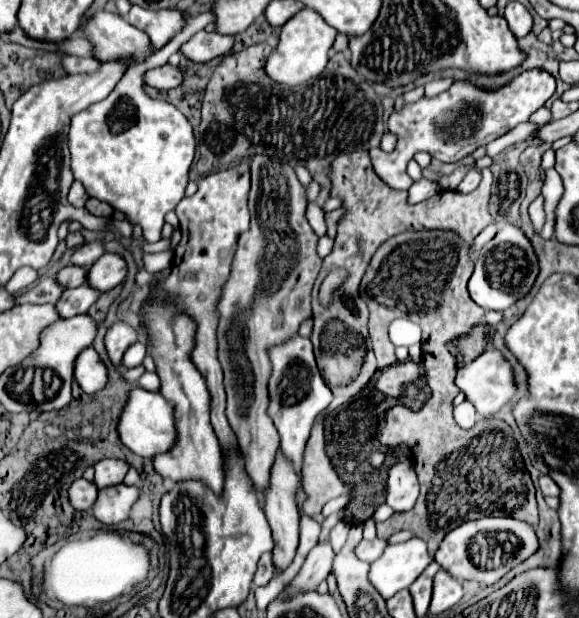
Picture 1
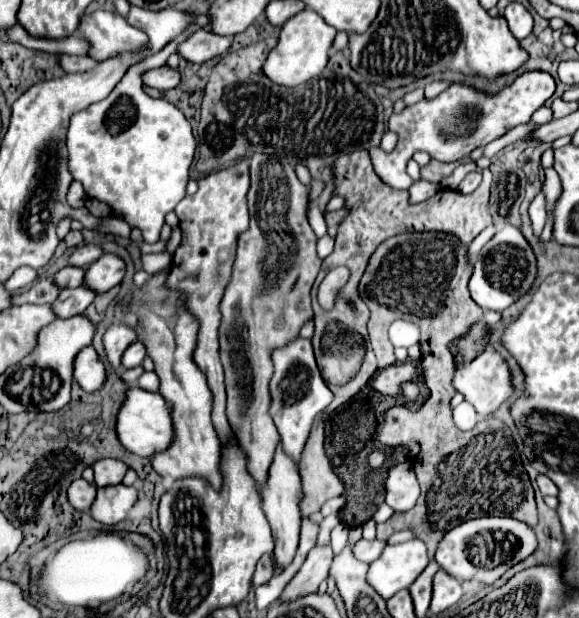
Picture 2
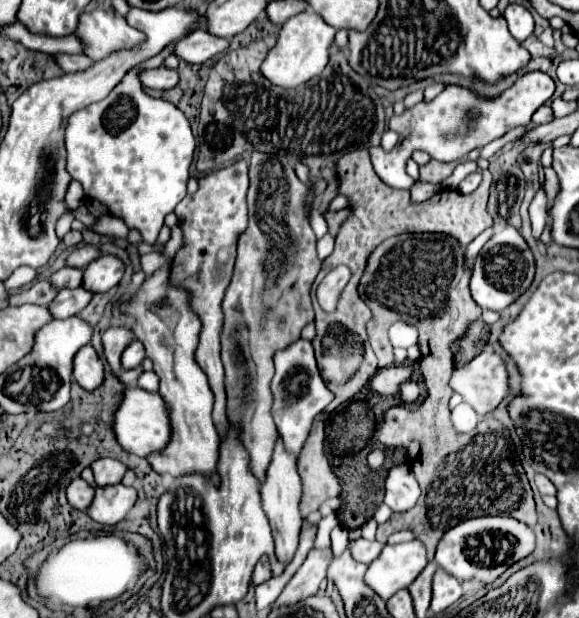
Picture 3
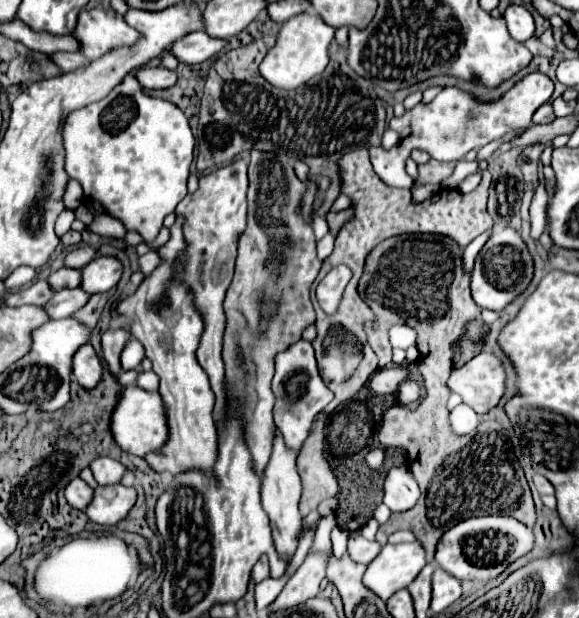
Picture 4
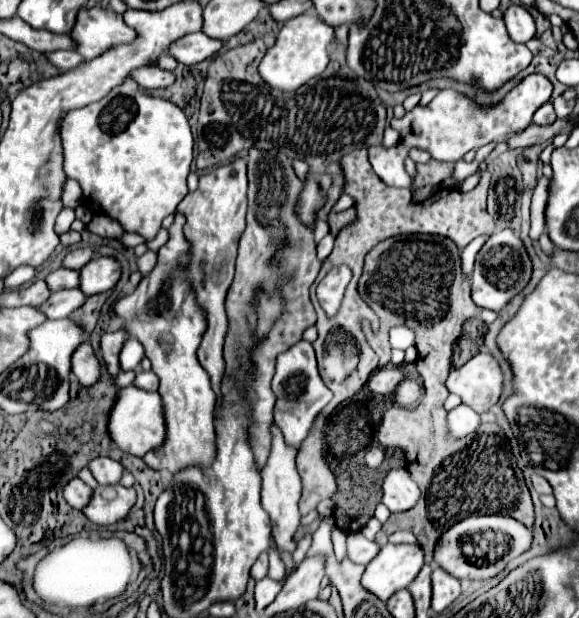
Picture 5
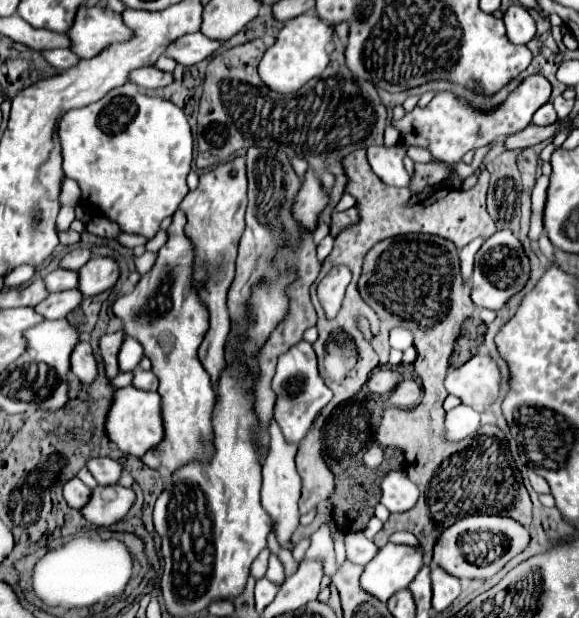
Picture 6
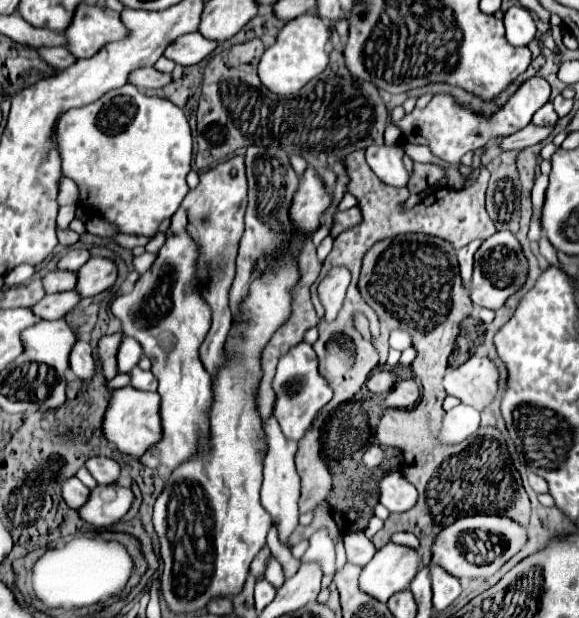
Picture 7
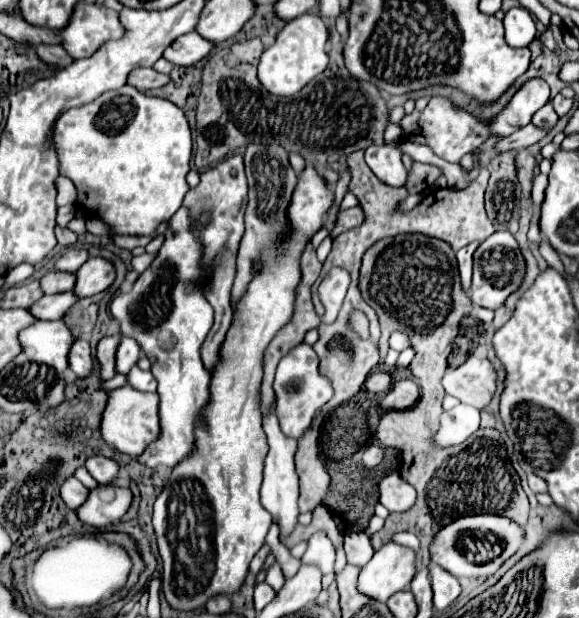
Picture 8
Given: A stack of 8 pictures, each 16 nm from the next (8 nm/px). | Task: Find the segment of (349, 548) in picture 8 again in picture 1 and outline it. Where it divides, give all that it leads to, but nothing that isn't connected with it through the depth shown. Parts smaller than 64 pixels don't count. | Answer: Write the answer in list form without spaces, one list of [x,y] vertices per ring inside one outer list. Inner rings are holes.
[[[374,538],[374,540],[362,540],[356,548],[356,556],[364,562],[374,562],[380,558],[384,548],[388,546],[386,538]]]

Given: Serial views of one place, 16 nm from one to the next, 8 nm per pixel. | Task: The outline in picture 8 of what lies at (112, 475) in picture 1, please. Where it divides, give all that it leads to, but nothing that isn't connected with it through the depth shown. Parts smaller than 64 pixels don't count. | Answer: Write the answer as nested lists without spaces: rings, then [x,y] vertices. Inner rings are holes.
[[[104,456],[88,458],[86,468],[98,484],[110,484],[118,476],[118,470],[120,470],[118,462],[114,462],[112,458],[104,458]]]

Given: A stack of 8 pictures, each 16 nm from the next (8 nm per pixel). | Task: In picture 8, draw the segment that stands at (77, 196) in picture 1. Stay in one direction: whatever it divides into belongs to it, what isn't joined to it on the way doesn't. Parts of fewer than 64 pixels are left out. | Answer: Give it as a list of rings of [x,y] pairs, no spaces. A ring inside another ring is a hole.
[[[60,176],[58,182],[58,196],[56,196],[56,202],[58,206],[66,206],[66,204],[76,204],[76,186],[72,184],[72,180]]]

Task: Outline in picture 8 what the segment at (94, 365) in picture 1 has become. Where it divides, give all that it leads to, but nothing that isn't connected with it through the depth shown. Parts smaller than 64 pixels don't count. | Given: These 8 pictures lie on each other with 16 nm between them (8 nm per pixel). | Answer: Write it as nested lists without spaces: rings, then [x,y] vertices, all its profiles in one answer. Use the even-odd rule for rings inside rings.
[[[78,338],[70,350],[70,356],[68,356],[68,362],[70,362],[70,368],[72,372],[78,376],[78,378],[88,378],[94,370],[94,362],[92,362],[92,354],[90,354],[90,344],[82,338]]]

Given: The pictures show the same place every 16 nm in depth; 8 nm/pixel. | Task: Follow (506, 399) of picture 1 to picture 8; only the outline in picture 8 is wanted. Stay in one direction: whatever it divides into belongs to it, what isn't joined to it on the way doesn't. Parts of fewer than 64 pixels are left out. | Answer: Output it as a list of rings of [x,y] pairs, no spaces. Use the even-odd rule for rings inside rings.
[[[470,356],[462,366],[448,368],[444,388],[462,404],[484,410],[496,394],[496,368],[488,358]]]

